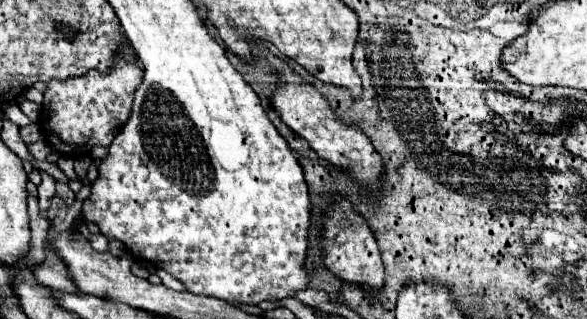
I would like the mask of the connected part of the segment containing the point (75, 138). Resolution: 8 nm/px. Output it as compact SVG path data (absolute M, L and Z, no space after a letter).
M129 43L127 53L131 55L131 59L127 59L125 53L117 53L113 57L113 67L109 69L109 73L90 70L85 75L67 79L63 83L53 81L57 87L51 87L51 83L47 83L39 127L53 153L77 159L85 155L85 151L91 151L95 145L111 145L117 133L115 129L123 127L129 119L133 95L143 81L143 69L135 61L135 53Z

